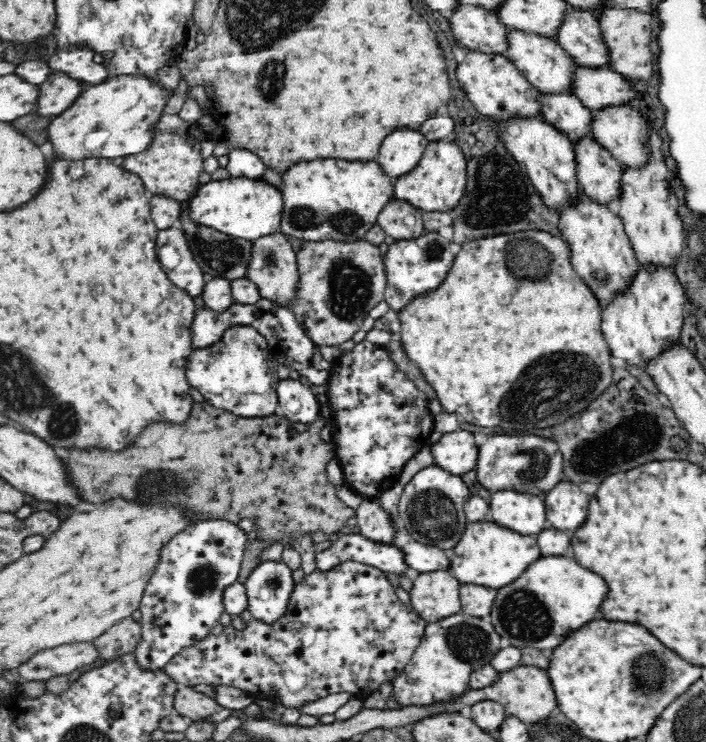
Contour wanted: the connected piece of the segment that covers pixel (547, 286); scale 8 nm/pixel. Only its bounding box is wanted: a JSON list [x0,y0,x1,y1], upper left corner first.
[398,230,615,432]

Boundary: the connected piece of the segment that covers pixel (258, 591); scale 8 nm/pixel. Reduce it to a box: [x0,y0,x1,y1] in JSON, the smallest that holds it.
[245,561,296,627]

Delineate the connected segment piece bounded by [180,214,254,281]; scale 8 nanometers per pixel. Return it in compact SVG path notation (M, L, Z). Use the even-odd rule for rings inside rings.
M184 214L181 215L180 219L183 223L183 231L188 244L206 280L211 281L213 278L224 278L231 281L247 276L248 267L252 260L254 241L236 238L214 230L214 228L192 225Z

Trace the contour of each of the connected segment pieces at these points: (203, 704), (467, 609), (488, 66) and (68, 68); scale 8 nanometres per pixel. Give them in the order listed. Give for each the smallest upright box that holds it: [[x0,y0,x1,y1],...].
[[175,686,222,721],[459,582,497,616],[455,48,539,118],[47,49,109,88]]

